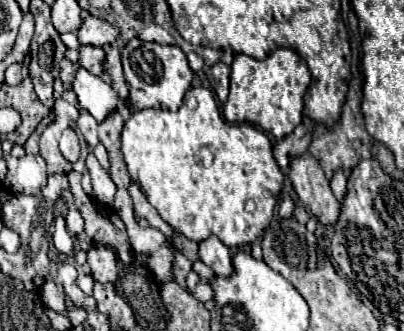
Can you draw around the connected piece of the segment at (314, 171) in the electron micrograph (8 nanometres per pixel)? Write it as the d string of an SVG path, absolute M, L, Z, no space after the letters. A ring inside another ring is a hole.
M297 156L291 162L289 180L299 196L299 200L305 204L305 208L325 226L335 226L339 220L341 204L333 196L329 182L321 170L321 166L309 156Z

